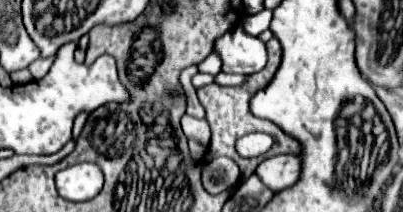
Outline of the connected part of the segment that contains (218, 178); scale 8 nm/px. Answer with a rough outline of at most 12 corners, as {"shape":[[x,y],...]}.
{"shape":[[231,158],[203,164],[203,186],[211,194],[233,190],[239,166]]}

